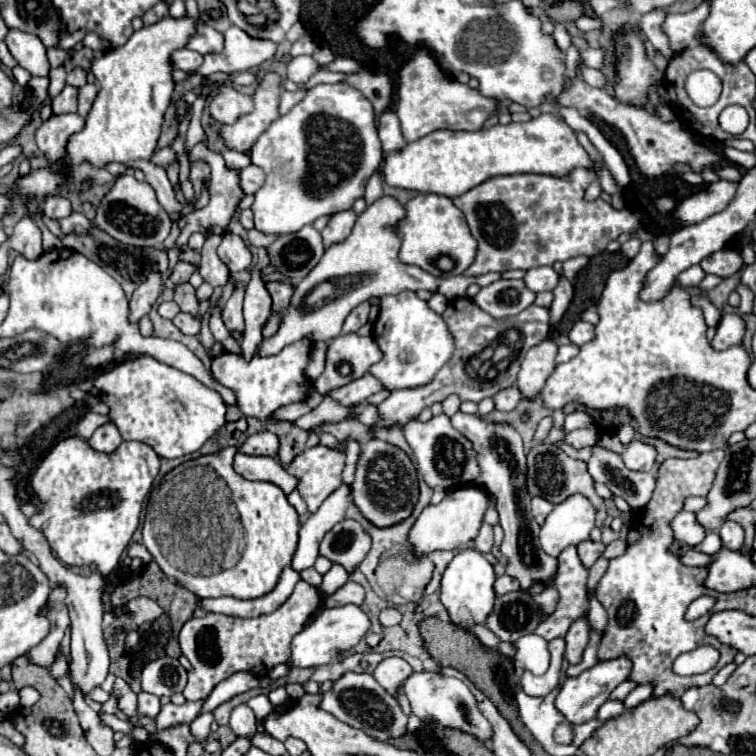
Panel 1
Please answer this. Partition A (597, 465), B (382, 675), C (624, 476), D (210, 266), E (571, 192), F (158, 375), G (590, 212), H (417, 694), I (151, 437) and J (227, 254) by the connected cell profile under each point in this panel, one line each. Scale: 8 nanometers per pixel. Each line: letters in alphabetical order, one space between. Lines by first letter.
A C
B
D
E G
F I
H
J

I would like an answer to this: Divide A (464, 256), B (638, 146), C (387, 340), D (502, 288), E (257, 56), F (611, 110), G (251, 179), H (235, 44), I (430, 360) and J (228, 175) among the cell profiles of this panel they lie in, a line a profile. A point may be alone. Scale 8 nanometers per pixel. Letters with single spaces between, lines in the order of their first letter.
A
B F
C I
D
E H
G
J

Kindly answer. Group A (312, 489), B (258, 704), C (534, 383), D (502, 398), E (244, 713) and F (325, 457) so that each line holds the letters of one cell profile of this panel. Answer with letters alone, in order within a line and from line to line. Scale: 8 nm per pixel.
A F
B
C
D
E

